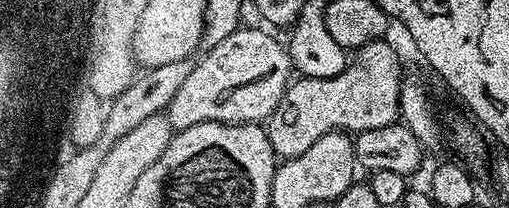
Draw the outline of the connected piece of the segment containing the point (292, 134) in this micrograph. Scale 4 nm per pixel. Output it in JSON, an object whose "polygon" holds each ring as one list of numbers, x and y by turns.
{"polygon":[[379,39,359,48,356,63,352,63,340,70,338,77,329,79,297,78,289,82,280,104,266,120,266,130,270,137,270,145,274,153,281,160,293,159,302,153,306,153,308,144,318,141,331,131,345,133,359,133,366,129,382,129,386,125,397,122,400,119,400,55,388,44,388,41]]}

